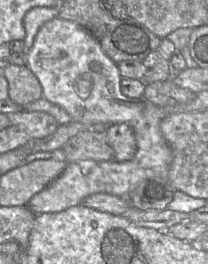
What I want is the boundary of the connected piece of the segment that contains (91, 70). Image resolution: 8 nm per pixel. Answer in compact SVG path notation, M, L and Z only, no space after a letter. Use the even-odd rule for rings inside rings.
M54 18L41 26L26 57L27 67L42 86L43 97L66 111L72 121L87 128L125 123L134 132L137 144L135 156L126 162L82 160L67 163L61 175L27 203L35 215L64 211L97 193L127 198L132 187L146 175L166 176L172 151L160 131L160 123L166 116L164 110L144 98L135 100L122 93L118 64L105 54L99 41L87 29L69 20Z

